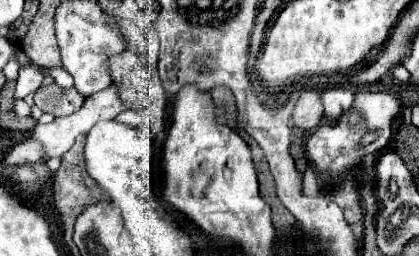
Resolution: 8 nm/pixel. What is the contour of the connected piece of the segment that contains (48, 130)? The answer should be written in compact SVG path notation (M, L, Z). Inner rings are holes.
M110 84L106 90L90 96L88 100L84 100L82 108L78 112L74 112L72 116L66 116L66 118L54 118L50 124L38 124L32 132L30 132L30 140L38 142L44 150L44 160L48 158L62 158L64 152L74 144L74 140L82 134L86 134L96 122L100 120L112 120L116 118L120 112L128 110L128 106L124 106L124 102L120 102L118 94L116 94L116 86Z

